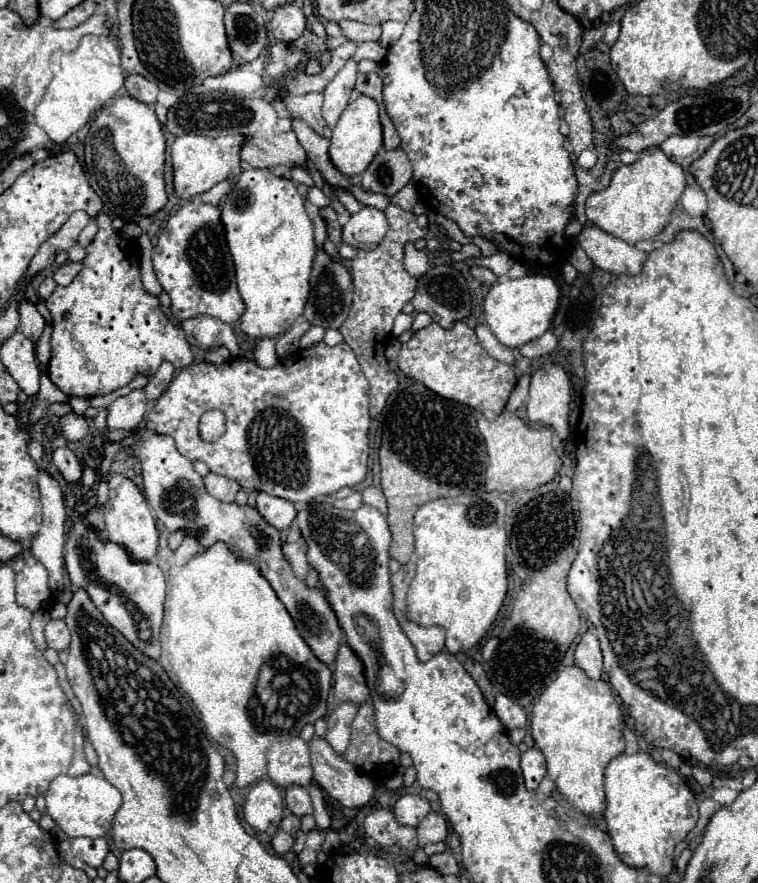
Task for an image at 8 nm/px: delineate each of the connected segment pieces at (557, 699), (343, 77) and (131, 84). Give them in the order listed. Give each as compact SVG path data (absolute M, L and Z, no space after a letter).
M577 665L563 669L533 705L531 735L547 759L547 775L553 779L557 791L577 811L601 815L605 811L603 771L625 749L623 711L611 685L603 679L589 679Z
M349 59L345 63L345 67L335 75L335 79L323 91L325 101L323 101L323 109L321 111L323 111L323 119L327 121L329 129L335 127L339 115L347 107L349 95L355 89L355 77L357 77L357 63L353 59Z
M127 75L125 89L131 97L135 97L147 105L153 105L157 101L157 93L159 93L159 87L141 75Z

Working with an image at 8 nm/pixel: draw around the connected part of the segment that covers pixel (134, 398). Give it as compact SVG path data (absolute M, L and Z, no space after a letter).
M143 389L131 391L129 395L115 399L107 407L107 427L133 431L141 423L143 415L145 415L145 407L147 407L147 397L145 397Z

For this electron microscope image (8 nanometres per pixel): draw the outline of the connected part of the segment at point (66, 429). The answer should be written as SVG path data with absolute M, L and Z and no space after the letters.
M67 413L59 419L59 425L61 425L61 431L65 435L67 441L75 443L75 441L81 441L85 435L87 435L87 421L83 415L77 415L77 413Z

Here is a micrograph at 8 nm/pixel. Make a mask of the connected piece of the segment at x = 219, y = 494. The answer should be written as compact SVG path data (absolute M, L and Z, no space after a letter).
M209 473L205 479L205 487L207 491L219 499L219 501L225 501L225 503L233 503L235 501L235 495L239 491L239 485L223 475L215 475L215 473Z

